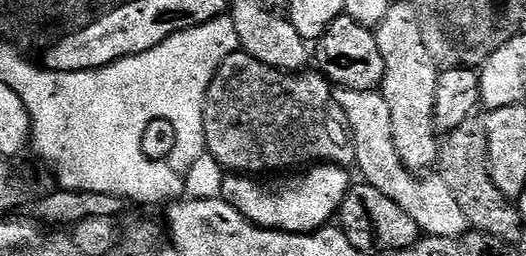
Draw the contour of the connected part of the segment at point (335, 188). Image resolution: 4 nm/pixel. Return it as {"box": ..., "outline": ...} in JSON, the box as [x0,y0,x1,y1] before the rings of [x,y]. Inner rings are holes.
{"box":[220,164,352,234],"outline":[[[314,164],[305,172],[295,174],[298,174],[295,178],[286,178],[283,182],[257,182],[259,179],[254,176],[226,176],[220,194],[229,206],[235,206],[256,226],[284,230],[287,234],[313,234],[337,215],[352,179],[343,167],[333,164]]]}

